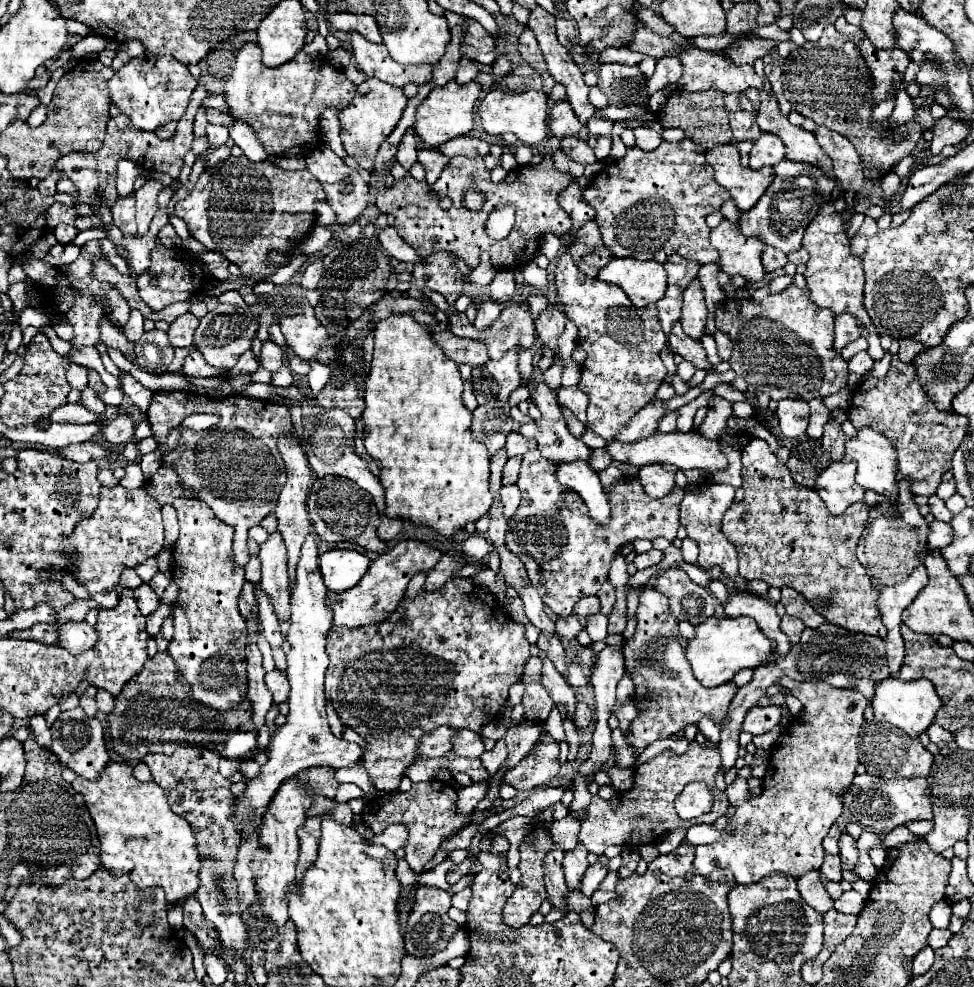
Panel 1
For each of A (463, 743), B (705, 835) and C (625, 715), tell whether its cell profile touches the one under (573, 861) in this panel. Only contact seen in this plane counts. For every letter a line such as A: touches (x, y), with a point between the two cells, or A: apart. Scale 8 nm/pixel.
A: apart
B: apart
C: apart

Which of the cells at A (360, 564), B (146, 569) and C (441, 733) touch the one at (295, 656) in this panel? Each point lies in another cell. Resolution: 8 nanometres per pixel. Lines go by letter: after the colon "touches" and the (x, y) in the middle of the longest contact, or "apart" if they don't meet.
A: touches (321, 574)
B: apart
C: apart

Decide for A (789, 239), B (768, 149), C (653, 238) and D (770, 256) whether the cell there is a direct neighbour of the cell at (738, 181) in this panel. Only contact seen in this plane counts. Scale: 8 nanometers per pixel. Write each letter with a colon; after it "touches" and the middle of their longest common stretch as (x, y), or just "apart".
A: touches (763, 192)
B: touches (759, 168)
C: touches (715, 178)
D: apart

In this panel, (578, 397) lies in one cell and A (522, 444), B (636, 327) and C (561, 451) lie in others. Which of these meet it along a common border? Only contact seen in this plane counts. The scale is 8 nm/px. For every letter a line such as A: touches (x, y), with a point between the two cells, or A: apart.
A: apart
B: touches (587, 399)
C: touches (558, 400)

